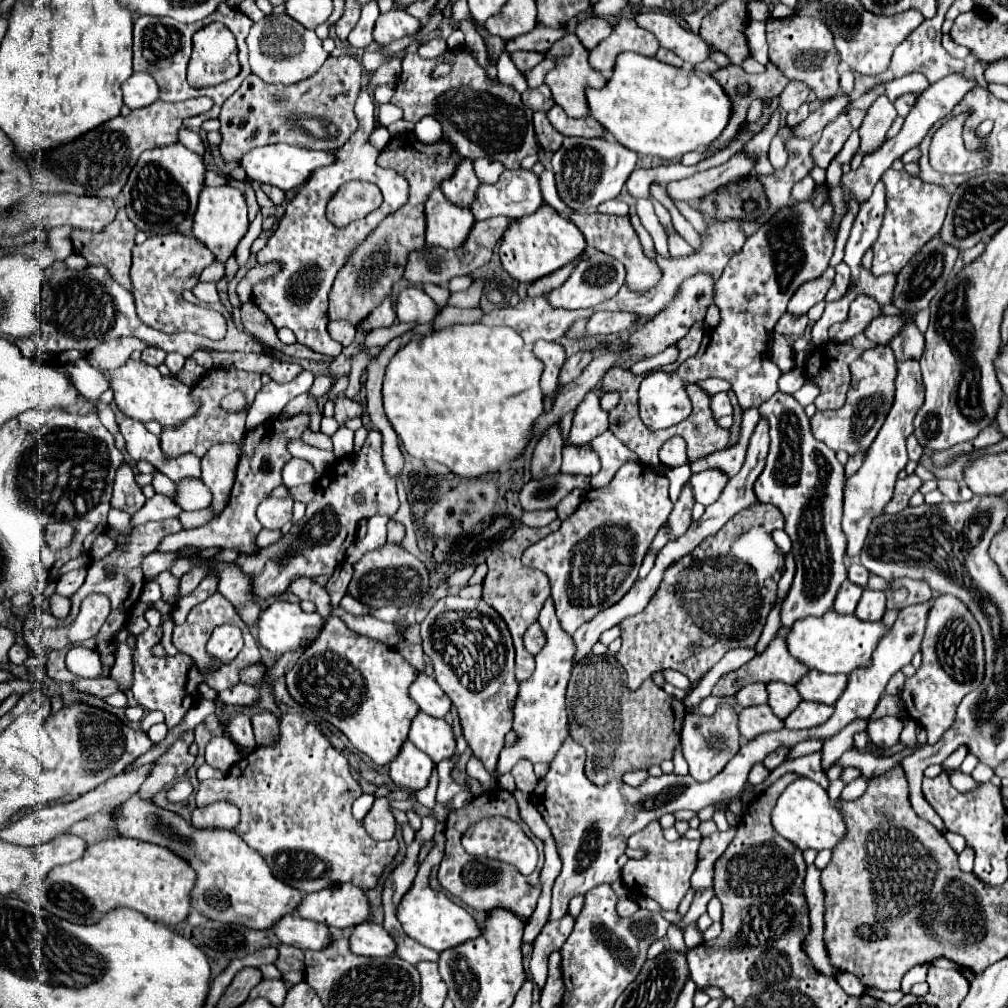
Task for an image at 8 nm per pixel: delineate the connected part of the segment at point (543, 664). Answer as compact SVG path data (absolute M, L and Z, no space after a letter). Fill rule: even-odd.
M547 599L545 607L541 609L539 623L543 627L547 643L535 655L535 663L537 663L535 673L519 687L519 695L515 701L515 721L513 721L513 729L519 735L519 743L511 749L501 751L499 763L495 769L497 777L501 777L503 773L509 773L513 765L523 757L531 759L533 763L539 763L539 761L551 763L551 759L555 759L559 747L563 745L563 739L567 739L569 735L567 711L565 711L565 689L567 689L567 681L569 681L571 667L573 667L571 659L575 655L575 645L573 645L571 635L567 635L561 629L551 599Z

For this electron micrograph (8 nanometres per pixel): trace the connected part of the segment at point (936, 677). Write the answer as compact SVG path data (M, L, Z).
M939 595L933 601L925 637L935 639L927 639L923 643L923 663L913 677L905 679L901 699L907 707L907 713L927 731L927 743L933 745L951 727L955 719L955 709L961 703L961 699L981 685L985 657L979 623L969 613L969 609L953 595Z

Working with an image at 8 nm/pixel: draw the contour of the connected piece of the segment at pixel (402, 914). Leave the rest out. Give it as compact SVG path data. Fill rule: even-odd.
M437 825L435 835L433 835L431 841L433 841L433 847L431 847L427 859L423 861L423 865L421 865L417 877L415 877L415 883L413 883L411 889L403 895L403 899L401 899L399 907L397 907L397 919L399 919L401 927L403 927L403 931L405 931L411 939L423 943L423 945L429 947L429 949L435 949L437 953L441 953L443 949L455 947L455 945L459 945L459 943L463 943L463 941L467 941L467 939L477 937L477 935L479 935L479 927L475 925L473 917L471 917L461 905L453 903L445 893L431 889L431 885L429 885L429 873L431 873L433 865L437 865L437 863L441 861L443 851L445 851L445 843L447 843L443 825Z

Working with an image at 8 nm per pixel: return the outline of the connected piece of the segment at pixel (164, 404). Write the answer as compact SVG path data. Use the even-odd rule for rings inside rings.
M127 359L117 369L105 369L105 379L109 381L109 389L113 391L117 407L131 419L137 419L141 423L147 423L149 419L159 421L161 425L179 425L187 417L191 417L199 403L189 397L191 387L183 385L177 377L163 377L157 367L145 365L143 361Z

